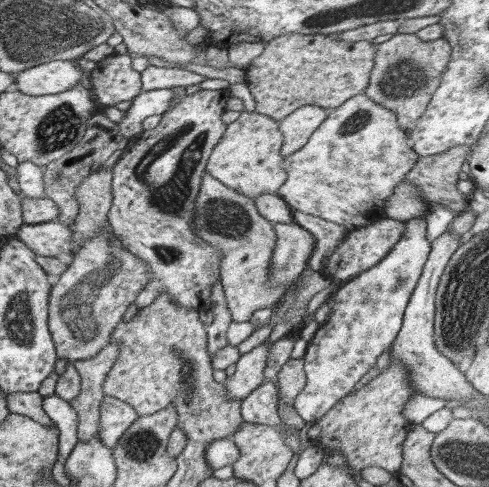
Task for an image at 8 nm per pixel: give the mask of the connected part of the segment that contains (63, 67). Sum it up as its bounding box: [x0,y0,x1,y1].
[15,60,82,96]

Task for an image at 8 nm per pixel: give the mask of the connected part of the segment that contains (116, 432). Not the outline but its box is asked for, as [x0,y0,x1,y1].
[97,395,139,450]

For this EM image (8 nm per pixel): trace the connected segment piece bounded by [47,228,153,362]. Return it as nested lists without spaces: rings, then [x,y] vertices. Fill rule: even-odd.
[[[99,228],[97,236],[85,240],[73,256],[72,263],[60,275],[58,282],[51,286],[47,320],[57,358],[66,358],[69,362],[92,358],[110,344],[112,331],[122,322],[127,306],[135,302],[137,294],[151,281],[153,273],[147,270],[143,260],[125,248],[115,233],[107,234],[105,228]]]

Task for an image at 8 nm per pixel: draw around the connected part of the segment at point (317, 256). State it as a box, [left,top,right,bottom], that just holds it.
[292,210,350,271]

